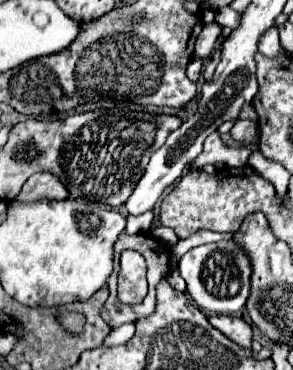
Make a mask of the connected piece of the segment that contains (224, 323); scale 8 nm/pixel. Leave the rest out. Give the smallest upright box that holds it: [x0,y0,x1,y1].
[208,316,252,348]

